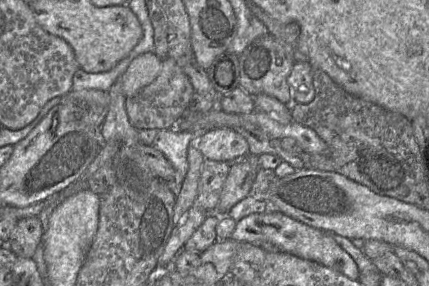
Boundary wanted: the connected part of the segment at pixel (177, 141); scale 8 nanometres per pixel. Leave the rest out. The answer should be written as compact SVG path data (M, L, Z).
M160 130L154 138L152 146L158 151L162 152L167 160L171 163L175 170L175 177L173 181L164 181L168 183L175 196L178 195L186 174L188 172L188 147L191 144L191 140L195 138L195 135L190 131L172 131L172 130Z

